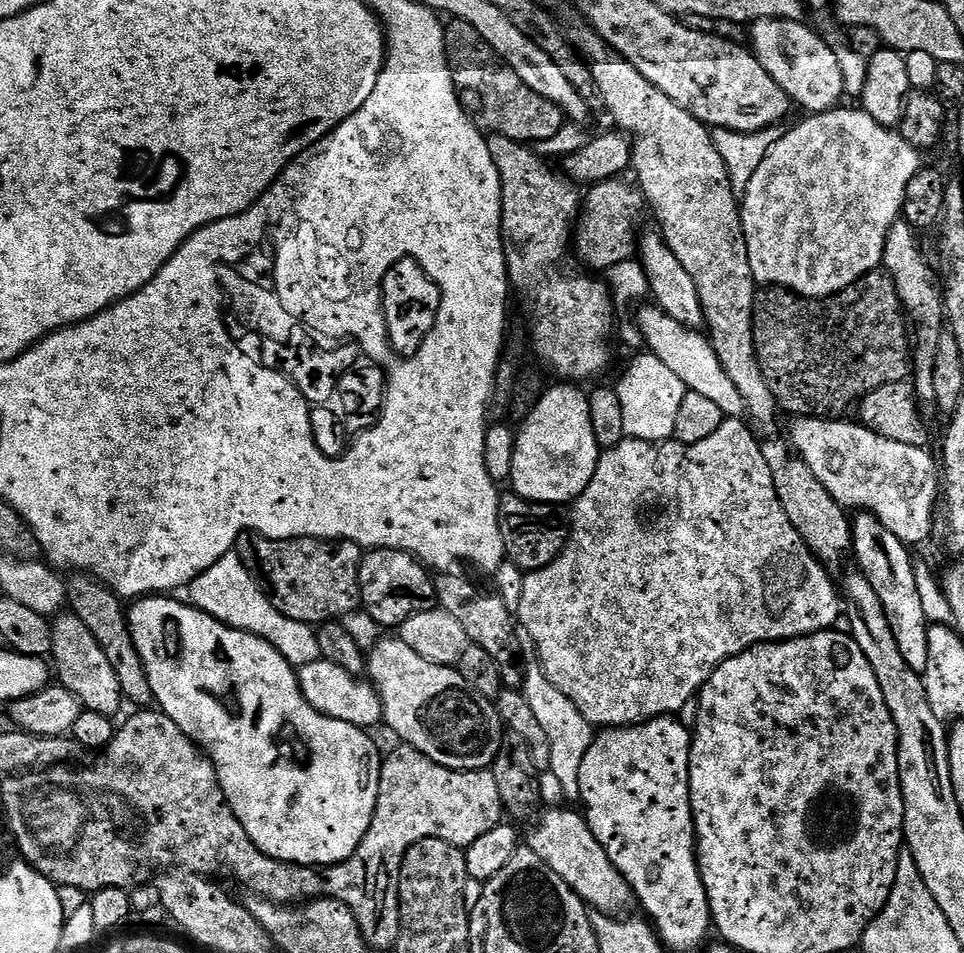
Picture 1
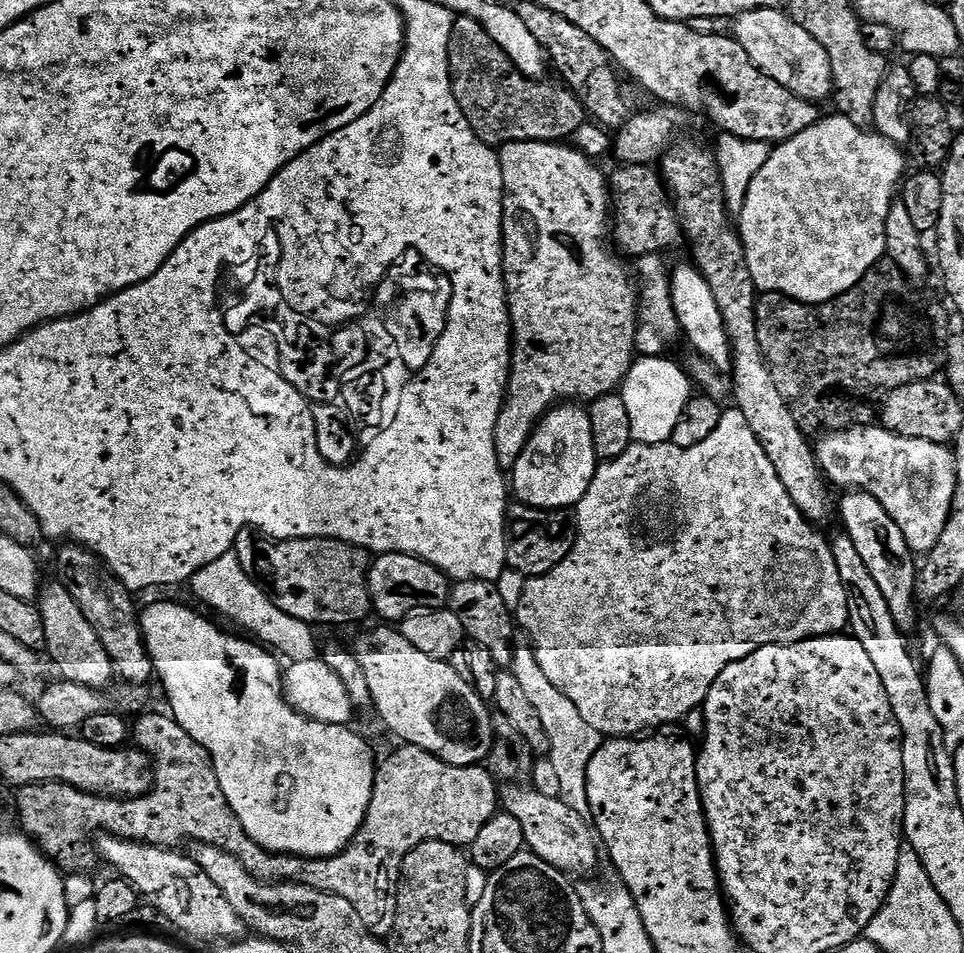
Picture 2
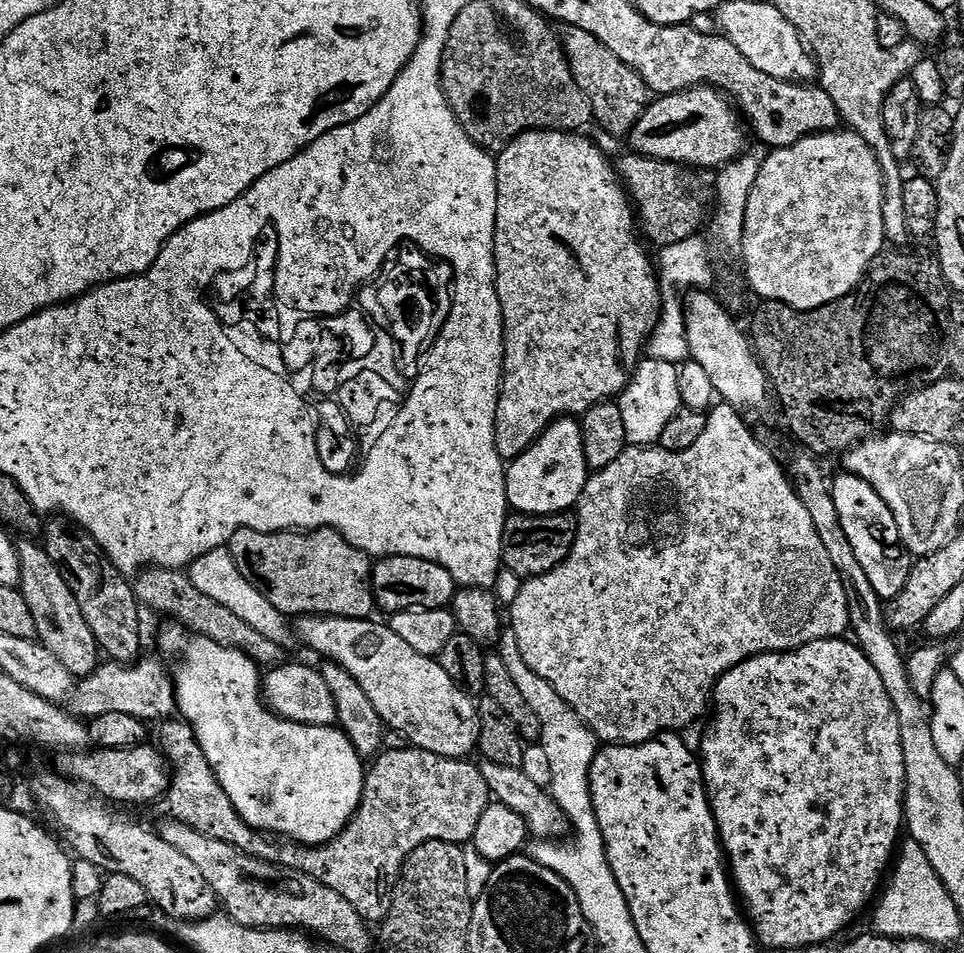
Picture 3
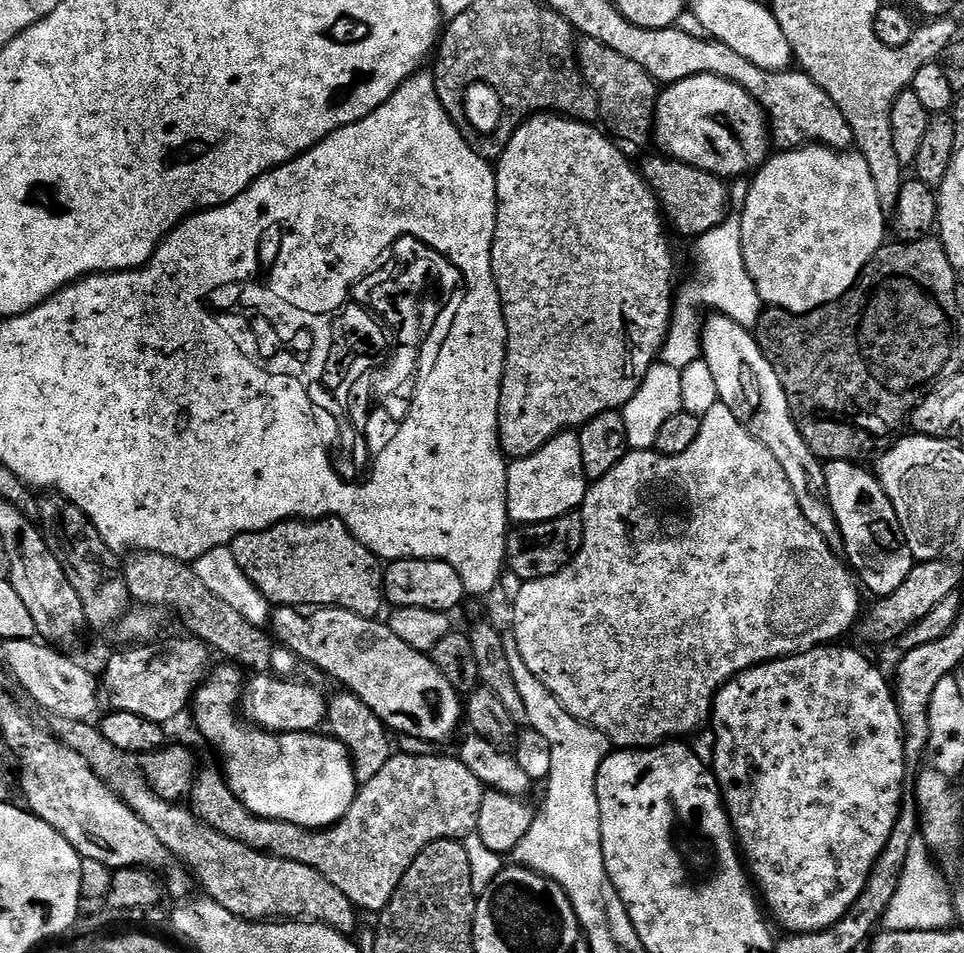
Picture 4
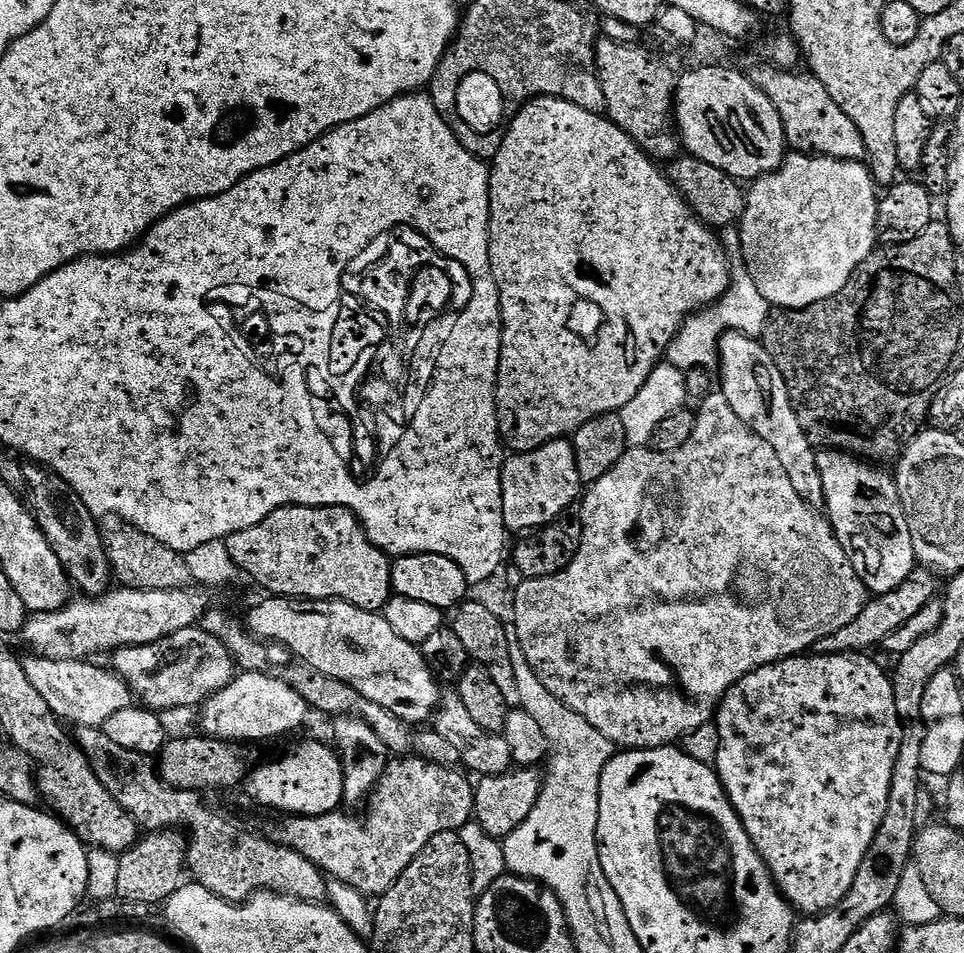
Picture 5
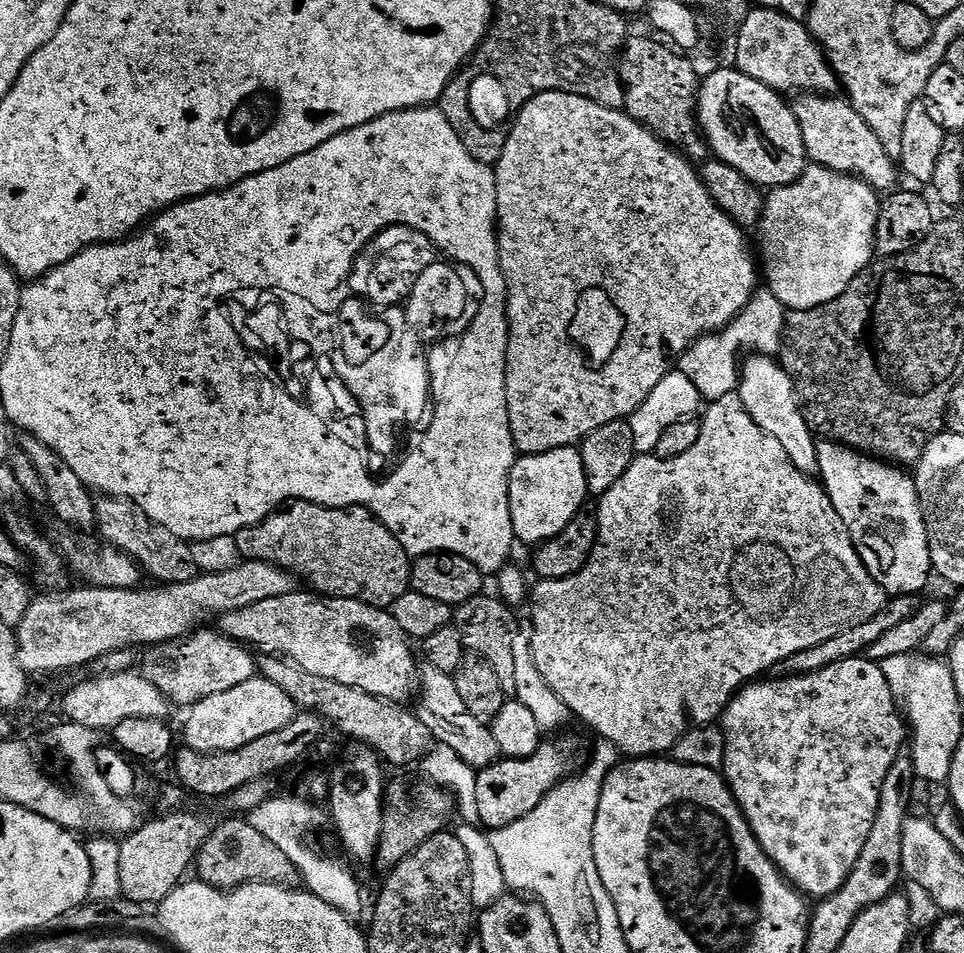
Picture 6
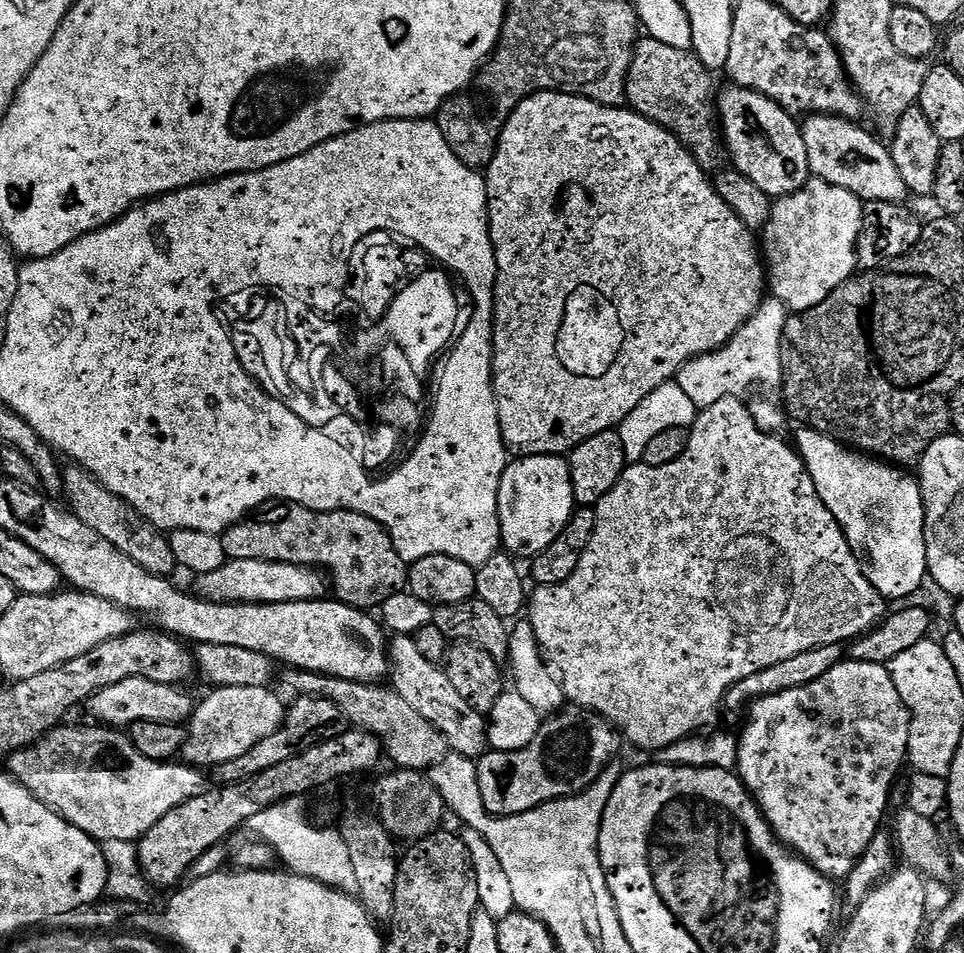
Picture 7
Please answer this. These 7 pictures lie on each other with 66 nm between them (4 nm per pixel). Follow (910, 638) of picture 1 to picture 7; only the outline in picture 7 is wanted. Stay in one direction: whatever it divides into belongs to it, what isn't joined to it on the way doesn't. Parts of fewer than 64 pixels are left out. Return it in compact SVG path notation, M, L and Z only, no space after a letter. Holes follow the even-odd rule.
M807 426L801 427L799 430L801 432L797 434L796 440L794 439L794 447L795 447L796 451L800 453L801 458L803 458L805 466L808 467L808 473L810 474L810 478L814 482L814 486L818 490L818 494L822 498L822 502L826 505L826 507L828 507L828 509L830 510L830 514L834 514L834 518L836 519L836 521L842 527L844 527L844 533L846 534L846 538L848 539L848 541L850 542L850 546L854 550L854 554L858 558L858 562L862 566L862 570L866 574L866 578L870 582L870 586L874 586L874 590L878 590L878 594L880 596L883 596L885 601L888 601L888 602L892 602L892 600L900 600L900 601L896 601L896 602L907 601L904 599L906 599L907 596L914 595L915 592L918 591L919 588L923 586L924 580L925 580L925 584L926 584L926 577L928 576L928 559L926 558L926 533L924 531L924 499L922 498L922 490L920 489L919 479L917 479L917 477L915 475L907 476L907 474L904 473L907 471L905 471L905 469L903 467L893 466L891 463L885 462L879 458L873 458L867 454L861 454L859 451L853 450L851 447L848 447L848 446L841 444L840 441L835 440L833 438L833 436L827 436L825 434L825 432L816 432L813 430L813 428L810 428Z

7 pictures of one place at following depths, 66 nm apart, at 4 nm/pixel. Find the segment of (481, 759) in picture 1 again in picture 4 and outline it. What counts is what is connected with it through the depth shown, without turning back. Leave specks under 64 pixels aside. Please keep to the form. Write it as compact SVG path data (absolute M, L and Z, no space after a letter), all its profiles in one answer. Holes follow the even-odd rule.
M304 604L301 608L277 607L270 617L270 628L275 639L279 643L281 640L294 655L301 656L308 664L317 664L326 675L333 676L340 686L362 698L362 702L366 702L366 706L378 714L384 727L393 733L429 740L436 746L439 740L450 739L456 727L465 719L466 708L461 693L456 692L446 678L442 678L431 655L406 646L406 642L402 642L402 638L398 638L398 634L394 634L394 630L379 619L367 620L350 610L313 608L310 604Z

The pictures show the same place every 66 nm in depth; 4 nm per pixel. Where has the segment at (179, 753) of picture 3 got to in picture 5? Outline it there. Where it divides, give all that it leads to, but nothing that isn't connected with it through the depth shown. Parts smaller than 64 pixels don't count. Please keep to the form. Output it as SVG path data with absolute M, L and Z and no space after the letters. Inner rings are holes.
M415 754L393 759L363 805L364 817L347 816L344 810L328 812L324 816L291 816L283 819L285 821L282 824L270 825L266 835L275 844L281 844L314 862L314 866L318 866L325 877L346 882L346 886L354 886L354 890L358 890L365 898L379 898L388 893L388 888L394 886L394 882L398 882L406 866L410 866L410 862L424 849L426 842L434 838L434 834L459 832L473 819L476 811L473 781L468 781L469 777L463 771L456 771L460 770L447 764L431 764Z

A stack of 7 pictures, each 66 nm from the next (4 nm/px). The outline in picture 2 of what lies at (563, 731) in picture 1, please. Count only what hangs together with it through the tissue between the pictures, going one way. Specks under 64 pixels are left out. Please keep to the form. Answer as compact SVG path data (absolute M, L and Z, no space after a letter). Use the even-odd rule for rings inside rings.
M517 647L512 654L512 663L510 671L518 678L522 690L530 697L536 709L538 709L538 718L542 718L542 726L546 730L548 739L547 759L552 760L554 769L558 773L559 785L561 787L560 799L570 806L570 810L578 810L582 813L588 812L588 787L586 786L586 774L590 766L590 758L600 749L602 737L582 714L578 714L578 706L542 674L542 666L538 666L536 654L531 647Z

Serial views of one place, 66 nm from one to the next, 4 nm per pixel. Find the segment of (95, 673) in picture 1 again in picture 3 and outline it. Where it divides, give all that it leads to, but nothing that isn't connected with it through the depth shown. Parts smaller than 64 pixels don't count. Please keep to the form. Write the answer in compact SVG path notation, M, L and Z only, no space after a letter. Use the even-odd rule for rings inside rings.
M21 539L16 545L16 553L20 559L18 587L26 598L26 606L30 606L34 614L36 640L50 650L50 654L54 654L74 678L91 676L102 663L102 653L100 643L94 638L94 630L90 630L82 615L82 606L78 606L78 598L74 598L74 590L70 590L50 554L35 539Z

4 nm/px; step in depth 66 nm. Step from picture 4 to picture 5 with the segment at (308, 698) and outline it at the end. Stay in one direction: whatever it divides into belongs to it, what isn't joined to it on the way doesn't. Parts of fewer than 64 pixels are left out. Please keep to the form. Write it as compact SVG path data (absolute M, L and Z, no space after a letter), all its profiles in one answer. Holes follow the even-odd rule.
M240 672L218 694L211 696L204 701L200 712L200 724L203 735L225 742L249 742L248 740L272 740L275 736L284 736L287 732L292 732L295 728L300 728L304 724L304 719L310 716L308 703L298 694L298 690L291 688L288 683L280 679L276 674L254 674L253 672Z

